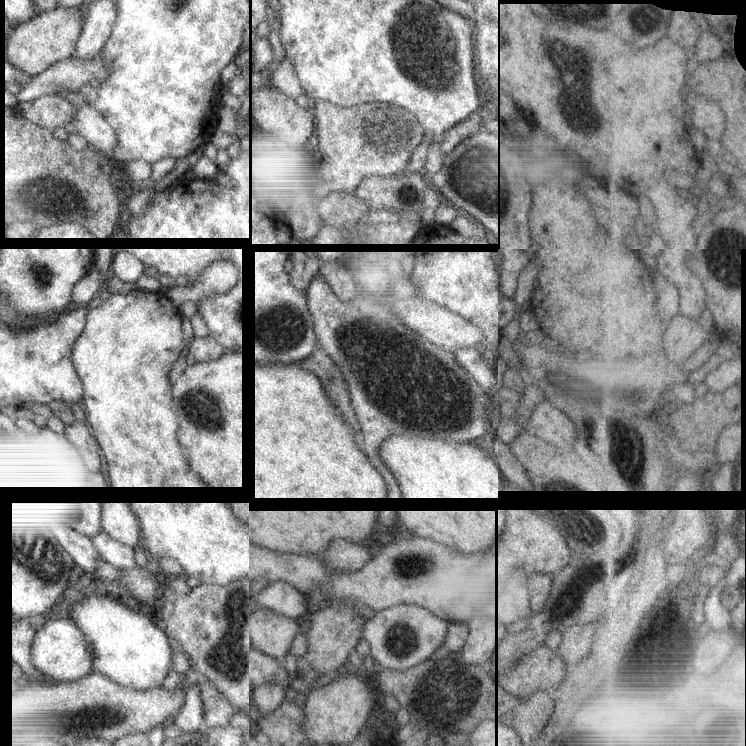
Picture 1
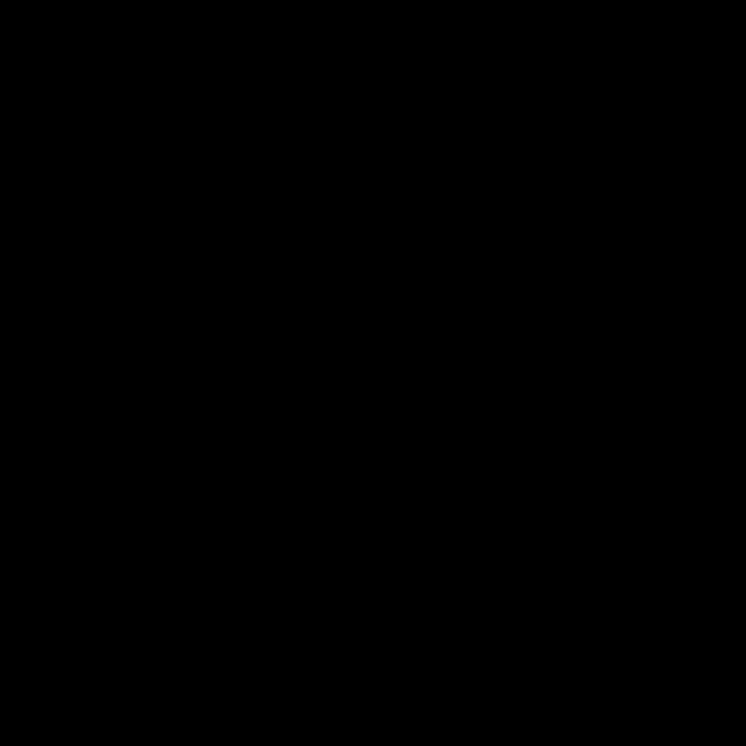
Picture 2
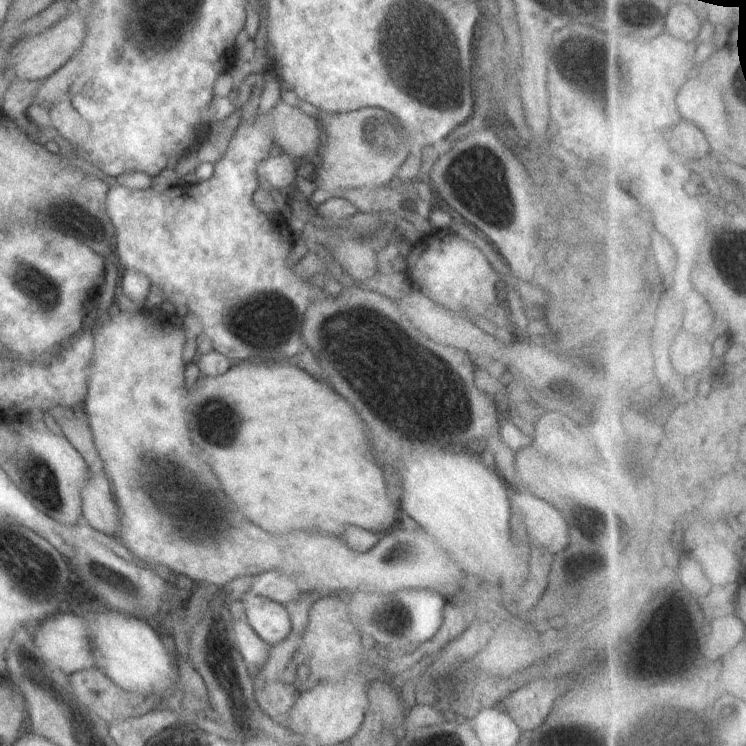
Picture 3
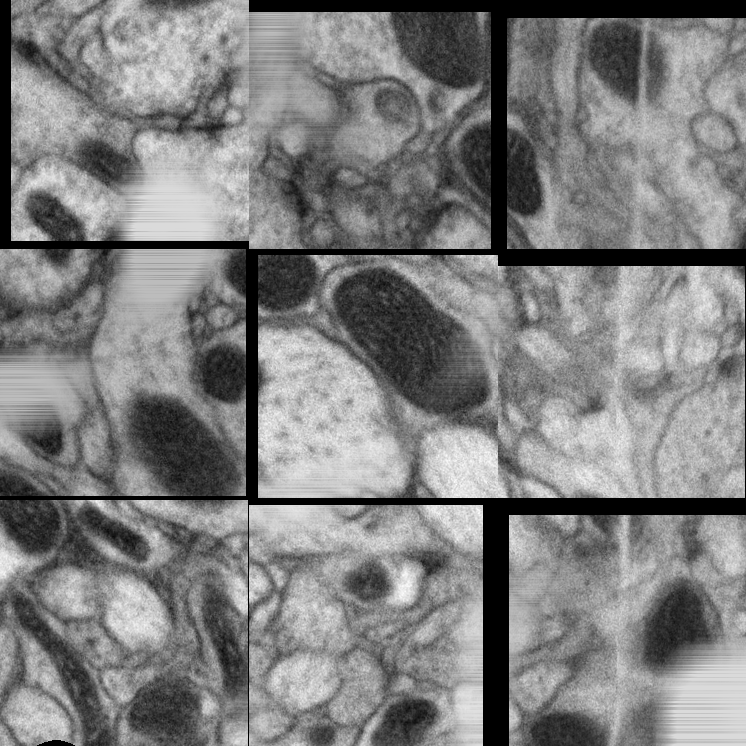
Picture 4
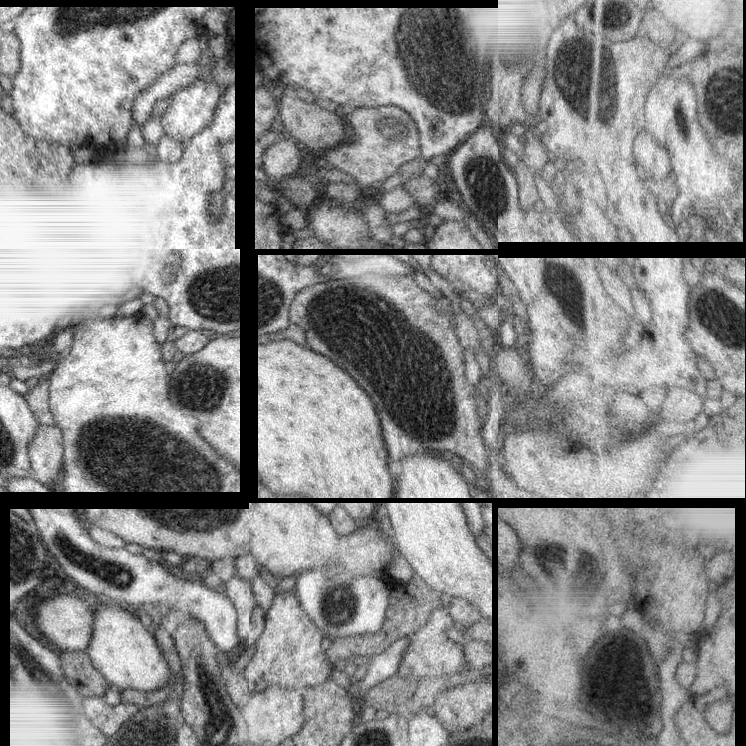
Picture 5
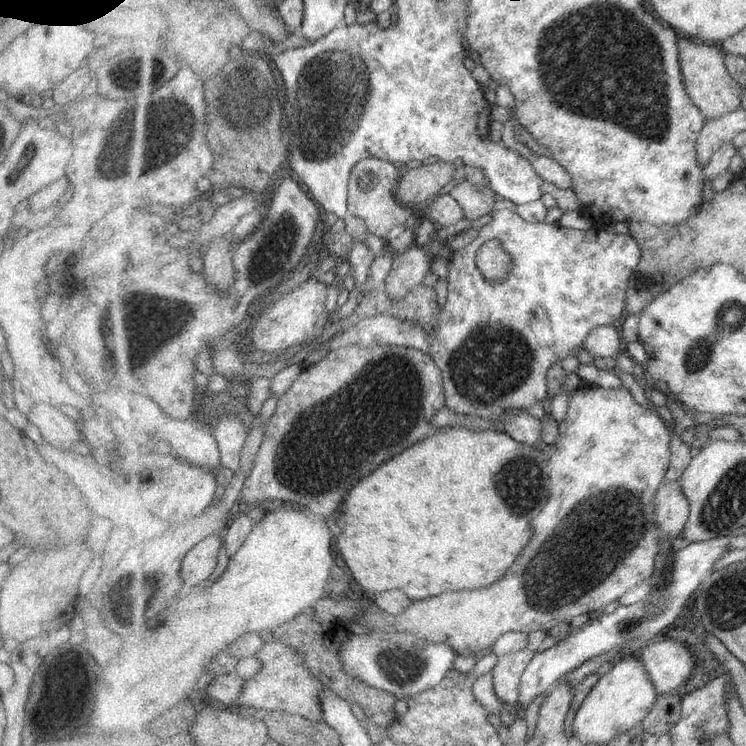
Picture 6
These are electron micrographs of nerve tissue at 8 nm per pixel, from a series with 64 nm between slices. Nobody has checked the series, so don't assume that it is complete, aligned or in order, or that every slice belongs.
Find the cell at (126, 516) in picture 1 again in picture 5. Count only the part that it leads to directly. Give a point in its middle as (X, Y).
(46, 449)

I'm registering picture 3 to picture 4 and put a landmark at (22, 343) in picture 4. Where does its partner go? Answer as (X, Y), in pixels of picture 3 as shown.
(17, 401)

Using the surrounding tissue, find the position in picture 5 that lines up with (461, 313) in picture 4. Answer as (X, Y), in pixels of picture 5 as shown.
(439, 330)

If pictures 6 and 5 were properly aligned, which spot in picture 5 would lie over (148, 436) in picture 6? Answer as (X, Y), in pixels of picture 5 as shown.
(578, 408)

